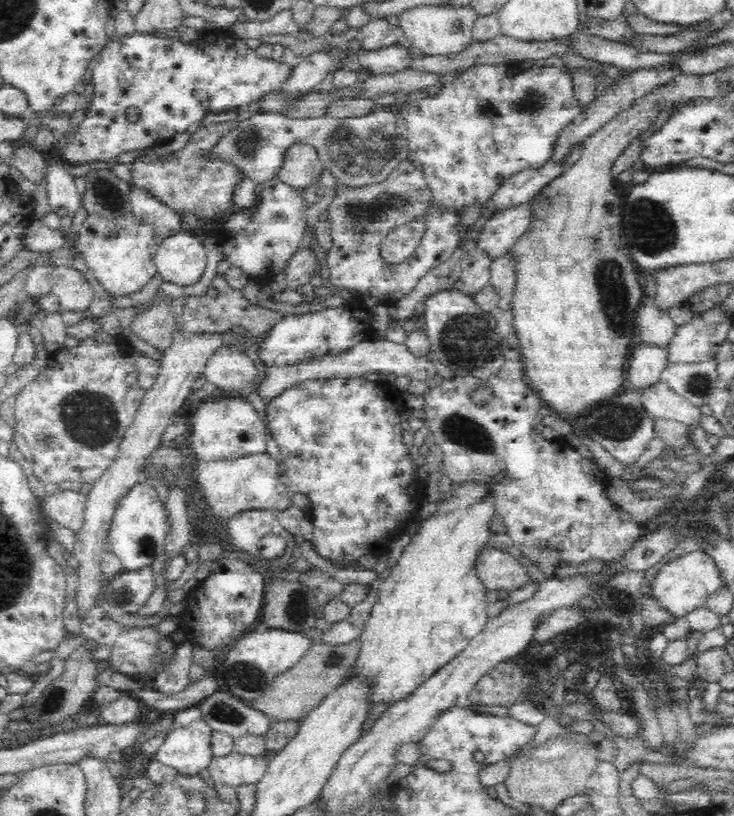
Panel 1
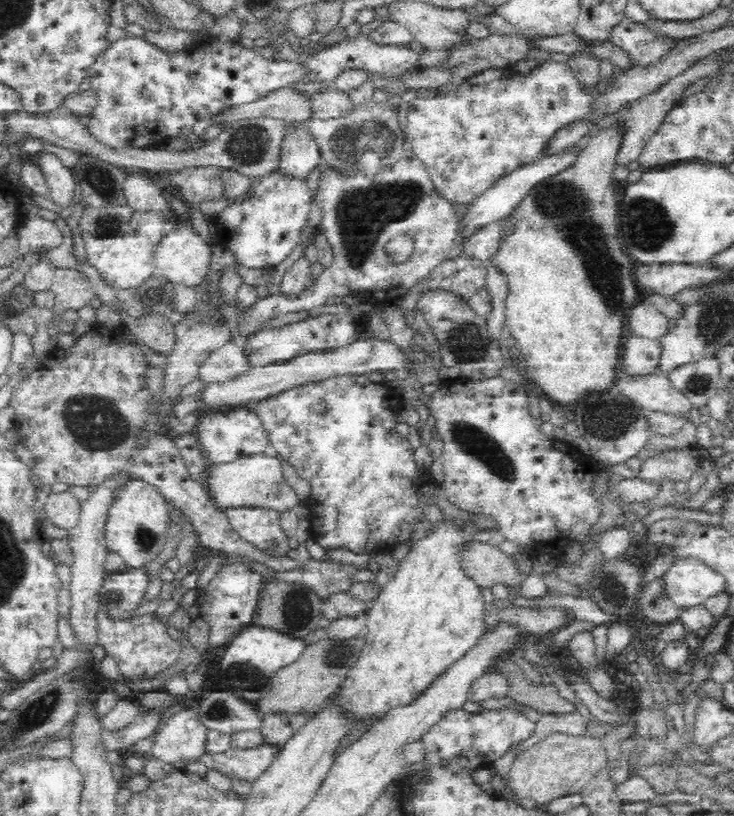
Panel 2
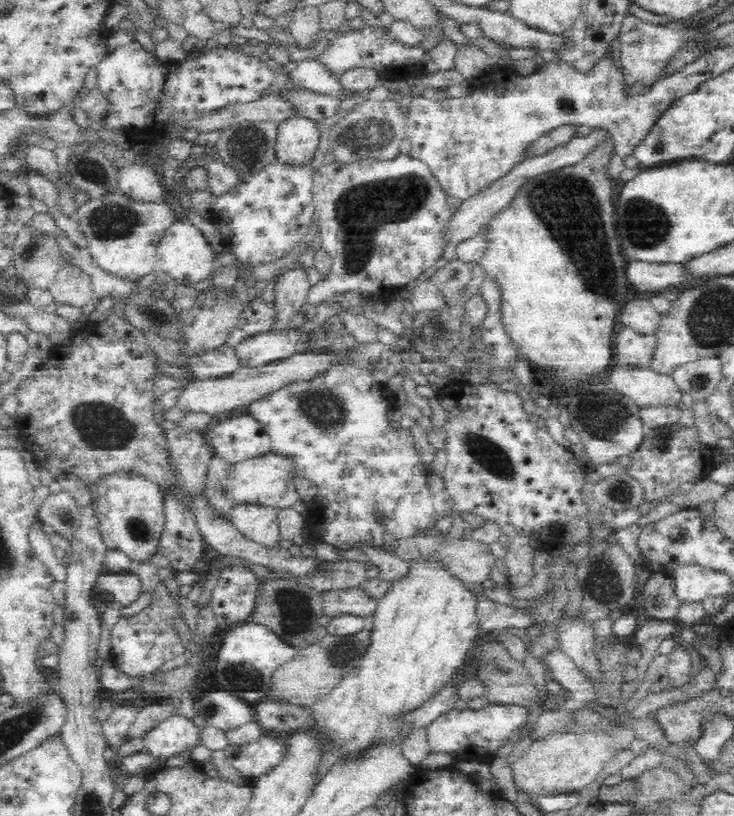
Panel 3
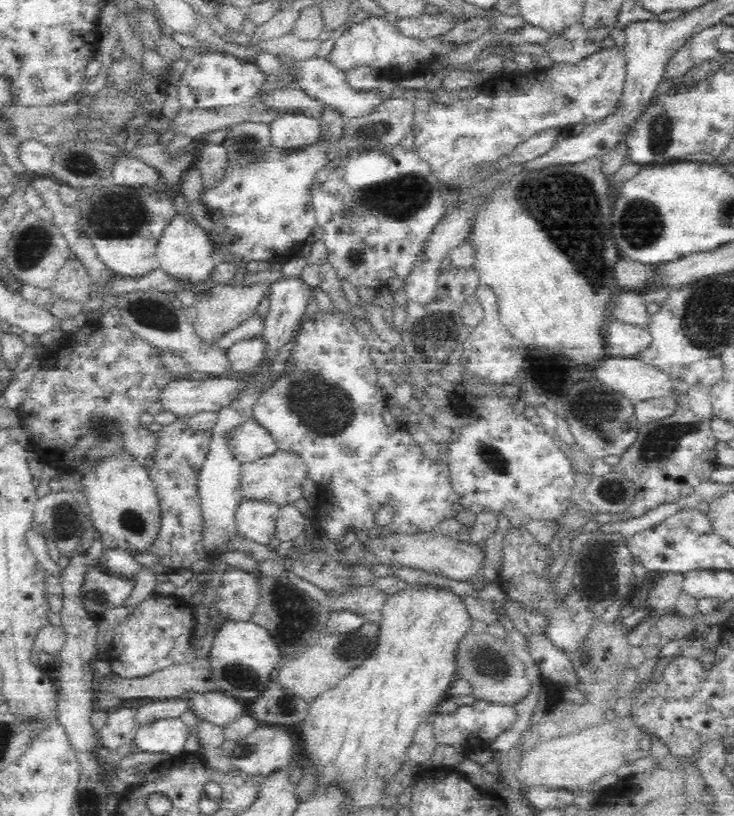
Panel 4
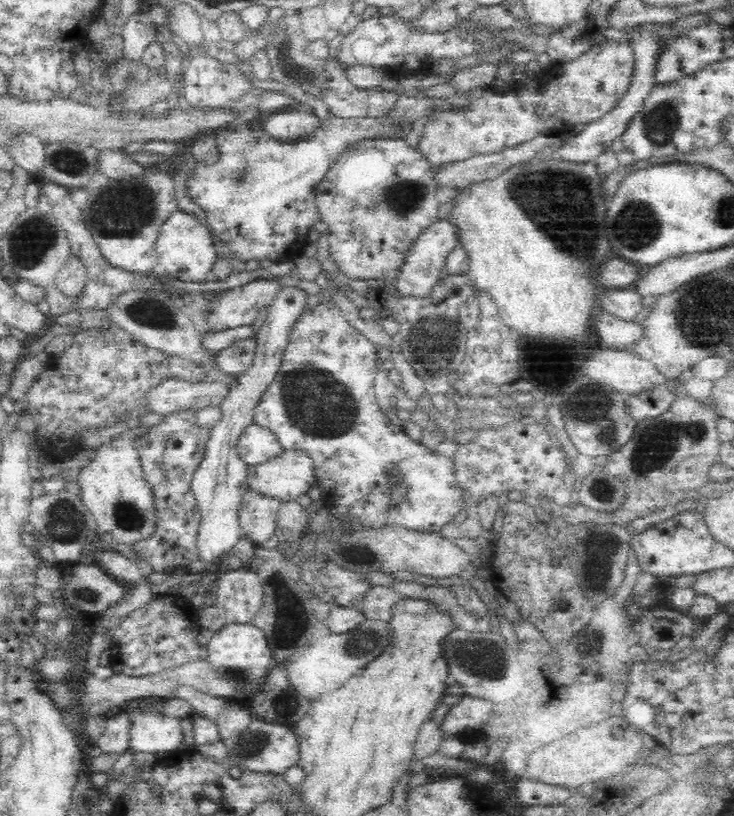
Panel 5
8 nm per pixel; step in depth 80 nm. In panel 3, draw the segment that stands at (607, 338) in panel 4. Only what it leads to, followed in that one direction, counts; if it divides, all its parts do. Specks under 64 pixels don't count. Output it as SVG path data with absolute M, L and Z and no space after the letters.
M617 322L610 336L611 358L616 358L620 363L648 366L646 361L650 359L654 345L655 339L652 334L642 333Z

